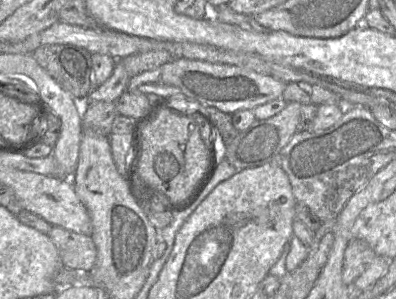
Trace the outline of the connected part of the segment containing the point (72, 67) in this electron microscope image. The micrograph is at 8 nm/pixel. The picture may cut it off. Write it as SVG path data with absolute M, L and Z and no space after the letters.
M47 44L32 56L66 92L85 105L83 100L94 89L91 52L74 44Z

